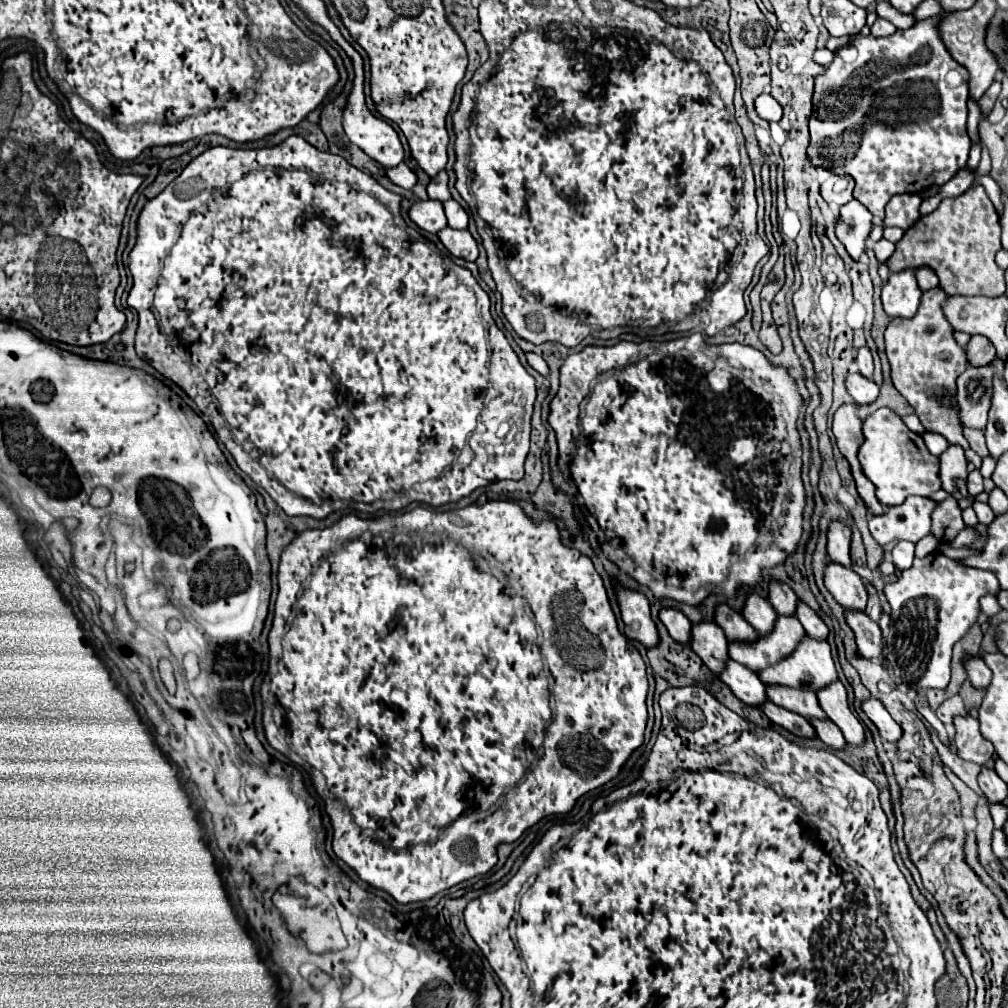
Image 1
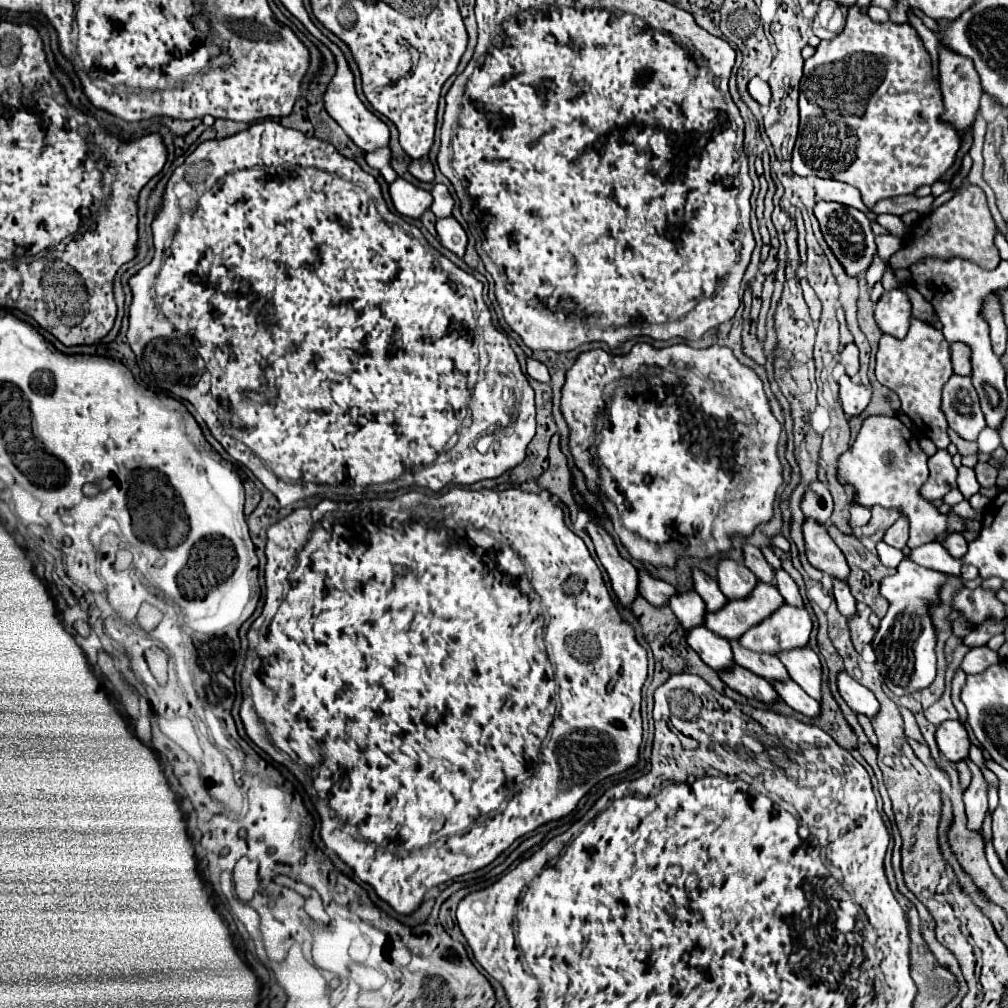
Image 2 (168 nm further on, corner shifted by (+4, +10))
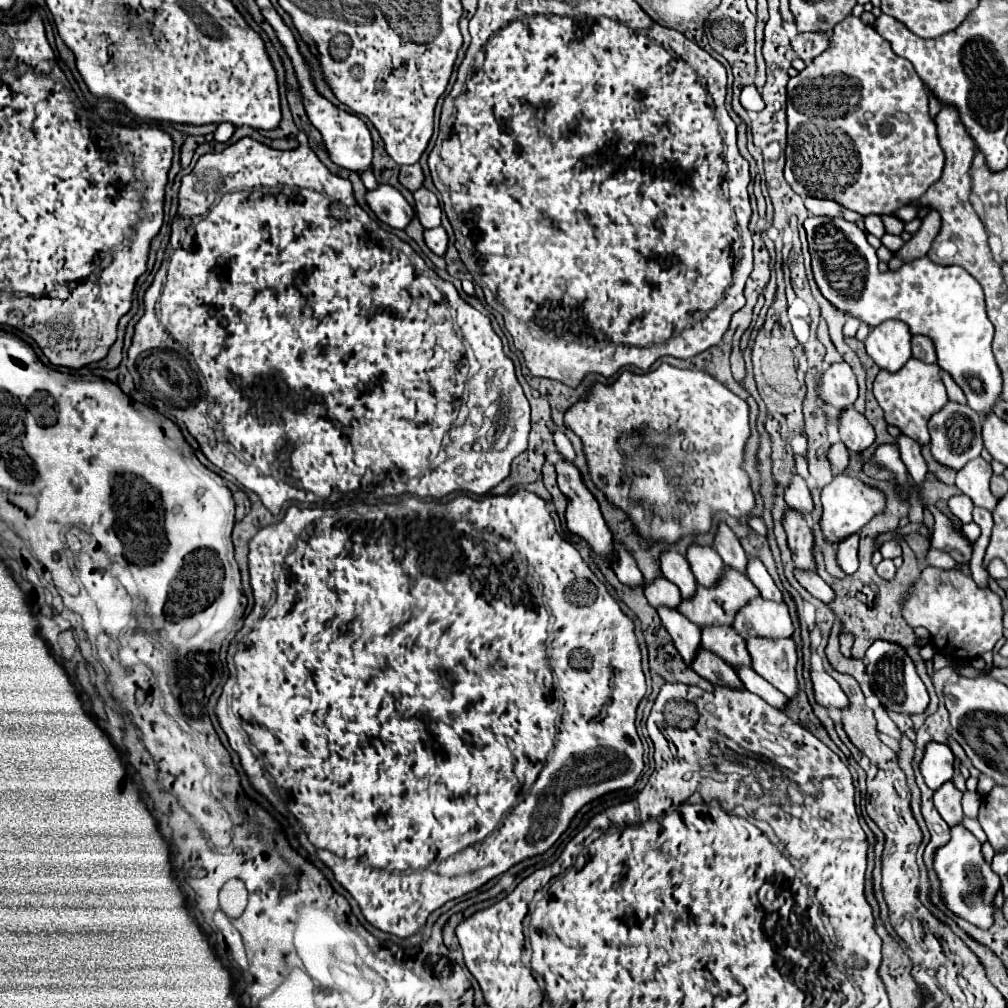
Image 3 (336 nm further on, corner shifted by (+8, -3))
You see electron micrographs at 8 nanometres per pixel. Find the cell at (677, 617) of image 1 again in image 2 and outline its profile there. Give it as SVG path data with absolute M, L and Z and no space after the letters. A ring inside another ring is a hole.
M640 572L640 596L644 596L652 606L656 608L666 606L674 594L676 594L676 588L670 586L668 582L656 580L646 572Z

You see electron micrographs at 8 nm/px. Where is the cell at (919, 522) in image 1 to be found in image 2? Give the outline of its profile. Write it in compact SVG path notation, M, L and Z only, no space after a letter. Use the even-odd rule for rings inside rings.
M900 514L900 518L894 522L894 526L888 528L884 542L888 542L894 548L904 548L908 542L908 534L910 534L910 524L908 518L904 514Z

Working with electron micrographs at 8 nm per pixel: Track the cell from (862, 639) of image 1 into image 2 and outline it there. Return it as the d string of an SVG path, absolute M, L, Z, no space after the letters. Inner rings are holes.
M832 580L832 582L834 582L834 598L836 598L840 614L846 618L854 618L856 616L856 600L854 600L848 584L840 582L840 580Z

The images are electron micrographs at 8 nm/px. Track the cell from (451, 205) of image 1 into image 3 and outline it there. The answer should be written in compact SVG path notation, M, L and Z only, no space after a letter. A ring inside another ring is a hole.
M420 187L418 191L412 193L414 201L416 201L416 217L420 219L424 229L432 229L440 225L440 203L436 199L436 195L432 191L428 191L426 187Z

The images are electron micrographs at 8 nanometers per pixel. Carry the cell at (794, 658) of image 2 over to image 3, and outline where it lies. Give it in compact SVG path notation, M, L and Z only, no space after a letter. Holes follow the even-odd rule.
M746 639L746 649L752 659L752 669L772 683L786 697L794 697L798 691L796 681L796 645L788 639Z

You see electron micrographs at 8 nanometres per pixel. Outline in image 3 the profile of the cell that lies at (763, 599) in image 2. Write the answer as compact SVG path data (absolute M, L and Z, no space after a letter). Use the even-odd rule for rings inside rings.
M724 567L722 575L720 575L720 581L718 581L716 585L712 585L712 587L702 587L702 585L698 585L692 599L682 599L682 601L680 601L678 611L680 611L684 617L688 617L692 623L696 623L698 627L704 627L706 623L728 625L728 623L732 623L736 611L738 611L740 607L744 607L744 603L748 603L748 599L754 599L756 595L758 595L756 587L752 585L752 581L750 581L744 573L740 573L740 571L732 569L732 567Z

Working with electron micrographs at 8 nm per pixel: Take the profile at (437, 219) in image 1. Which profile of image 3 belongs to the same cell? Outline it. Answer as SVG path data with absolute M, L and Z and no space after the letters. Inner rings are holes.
M378 185L374 191L368 191L366 203L382 223L394 229L404 229L414 217L408 201L392 185Z

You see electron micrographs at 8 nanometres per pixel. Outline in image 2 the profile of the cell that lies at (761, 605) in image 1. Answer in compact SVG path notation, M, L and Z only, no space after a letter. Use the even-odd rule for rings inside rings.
M730 558L718 564L718 586L722 594L730 600L744 600L756 588L756 576L744 566Z

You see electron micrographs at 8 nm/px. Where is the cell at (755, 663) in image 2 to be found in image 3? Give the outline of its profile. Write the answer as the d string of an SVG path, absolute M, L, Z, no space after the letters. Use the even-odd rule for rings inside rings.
M732 625L702 627L702 647L706 647L708 651L714 651L718 657L722 657L732 667L738 667L740 663L746 663L750 667L744 639L736 633Z

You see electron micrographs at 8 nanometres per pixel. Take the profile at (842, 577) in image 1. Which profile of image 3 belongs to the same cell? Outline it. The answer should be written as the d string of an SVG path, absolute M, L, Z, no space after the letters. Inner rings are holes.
M792 507L784 509L784 531L788 535L788 547L792 551L792 561L796 567L812 569L814 571L814 557L812 557L812 529L806 517Z

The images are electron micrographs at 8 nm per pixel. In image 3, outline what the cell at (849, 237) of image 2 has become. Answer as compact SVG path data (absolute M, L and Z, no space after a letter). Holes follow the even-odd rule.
M808 217L804 221L804 229L808 235L808 247L812 257L812 273L814 281L820 289L820 293L828 299L832 307L838 311L856 317L858 321L866 323L868 327L878 327L880 323L888 319L900 319L910 327L912 335L926 335L932 339L938 367L948 371L952 379L960 385L968 399L968 407L972 407L976 413L986 415L992 411L992 403L998 401L1002 377L1000 369L996 365L996 359L992 355L990 343L994 335L994 327L986 317L986 305L984 305L984 293L980 283L962 267L944 267L930 261L926 255L920 259L912 259L904 263L896 271L887 270L881 272L878 269L878 257L876 249L866 241L866 233L858 229L856 223L848 223L842 217L836 219L824 219L824 217Z

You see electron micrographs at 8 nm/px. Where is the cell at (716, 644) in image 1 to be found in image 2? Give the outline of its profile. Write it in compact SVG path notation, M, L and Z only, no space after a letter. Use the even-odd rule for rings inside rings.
M686 592L686 594L676 594L670 600L670 608L684 626L686 632L694 630L696 626L706 624L706 604L696 592Z

